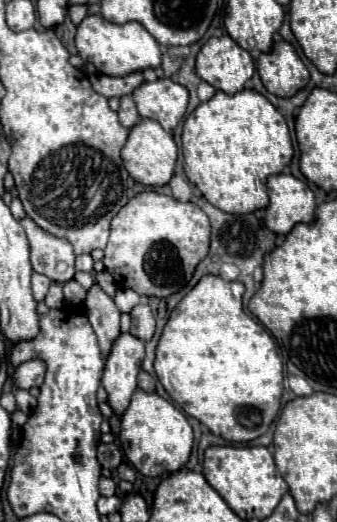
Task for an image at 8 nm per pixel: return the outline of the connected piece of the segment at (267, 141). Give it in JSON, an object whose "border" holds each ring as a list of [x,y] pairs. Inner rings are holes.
{"border":[[[243,89],[235,95],[217,91],[209,101],[201,103],[183,125],[183,167],[189,181],[193,181],[203,197],[227,213],[251,213],[263,209],[267,197],[267,177],[281,173],[293,157],[293,143],[283,115],[253,89]]]}

